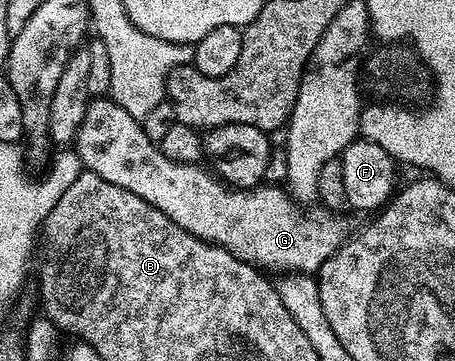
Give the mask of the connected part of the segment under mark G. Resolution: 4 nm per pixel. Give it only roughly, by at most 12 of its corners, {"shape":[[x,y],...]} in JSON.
{"shape":[[112,98],[82,165],[270,273],[316,274],[351,232],[284,187],[167,158]]}

